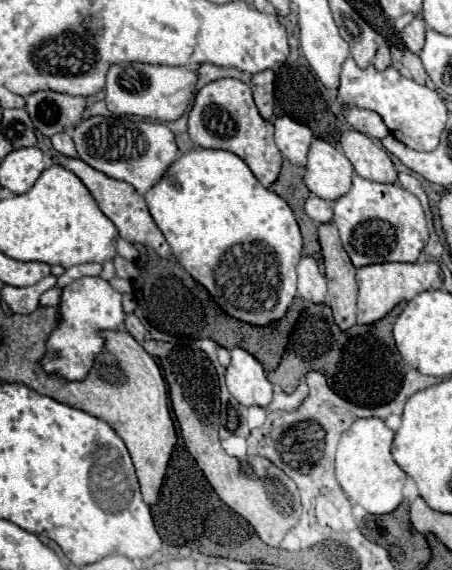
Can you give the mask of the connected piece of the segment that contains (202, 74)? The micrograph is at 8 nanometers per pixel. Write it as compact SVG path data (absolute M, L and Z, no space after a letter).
M203 64L203 66L199 66L197 72L199 72L197 88L203 88L205 84L209 84L209 82L213 82L213 80L219 80L219 78L227 78L227 76L237 78L237 80L241 80L241 82L245 82L245 84L251 82L251 74L241 72L241 70L235 70L235 68L219 68L219 66L215 66L215 64Z

